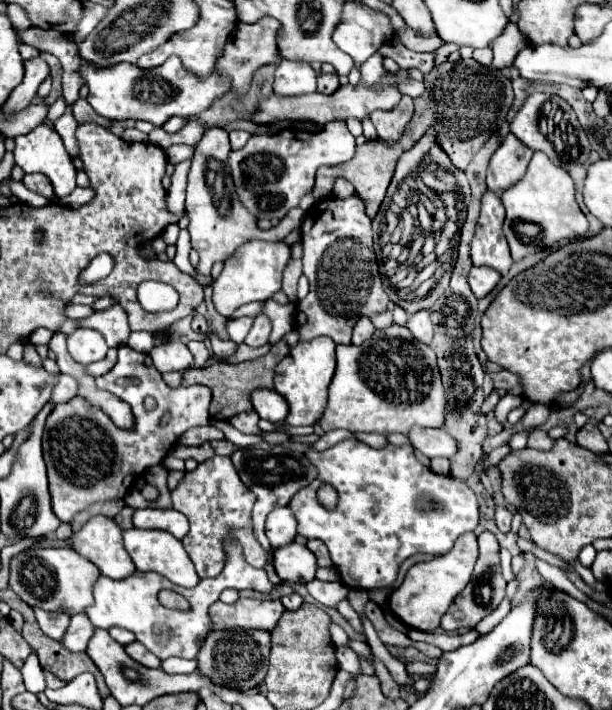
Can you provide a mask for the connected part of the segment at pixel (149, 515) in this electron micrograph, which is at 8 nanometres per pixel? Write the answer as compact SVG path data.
M149 507L135 511L133 525L139 529L163 529L177 539L183 539L189 529L189 521L183 513L175 509L149 509Z

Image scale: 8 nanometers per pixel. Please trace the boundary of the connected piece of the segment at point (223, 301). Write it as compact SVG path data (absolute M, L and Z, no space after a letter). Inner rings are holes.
M249 241L237 249L237 253L225 261L221 275L213 281L213 305L223 317L229 317L237 307L253 301L267 301L281 289L281 275L289 263L291 249L285 243Z

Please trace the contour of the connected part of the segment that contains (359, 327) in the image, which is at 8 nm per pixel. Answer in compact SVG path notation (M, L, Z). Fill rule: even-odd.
M361 317L353 329L353 345L361 345L363 341L367 341L371 335L375 333L373 323L367 317Z

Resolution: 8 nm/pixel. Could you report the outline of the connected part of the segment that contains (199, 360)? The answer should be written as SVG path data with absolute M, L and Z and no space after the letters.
M191 341L191 343L187 343L187 347L189 347L189 351L193 353L197 365L203 365L203 363L209 359L209 351L207 351L205 343L201 343L201 341Z

